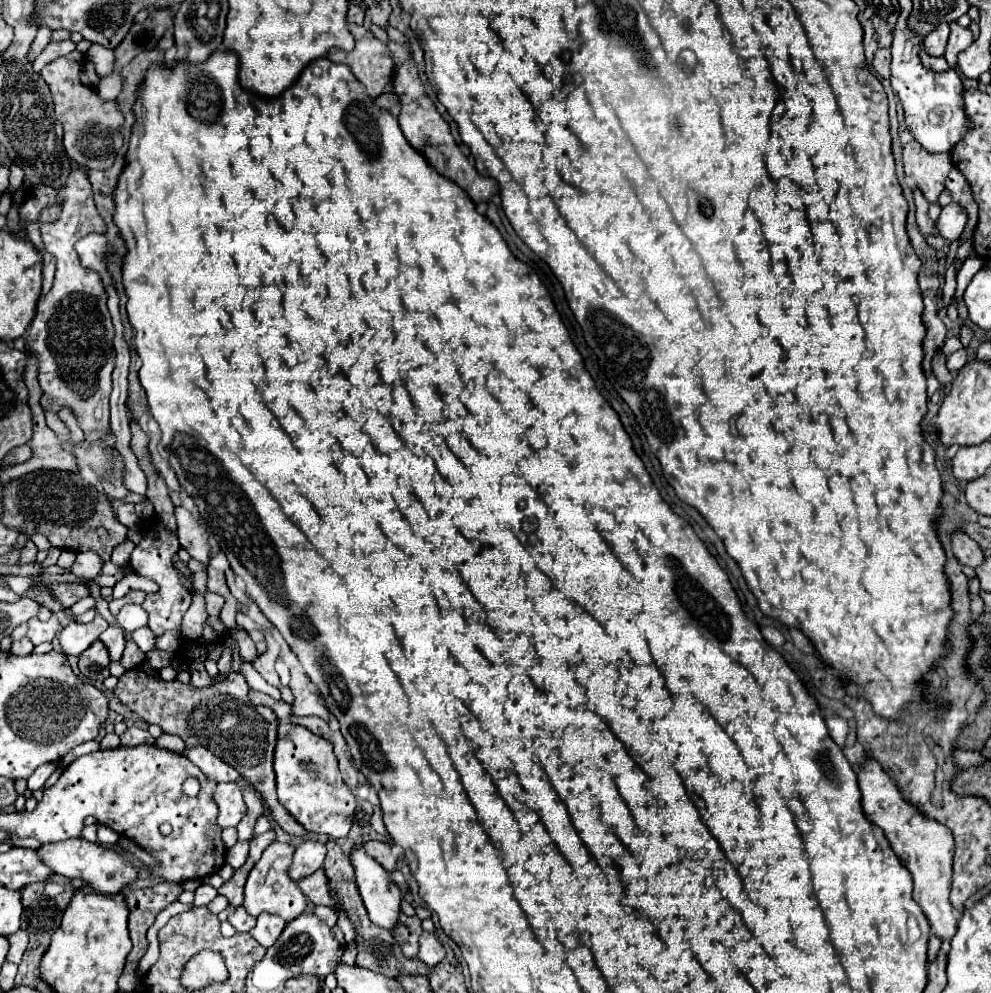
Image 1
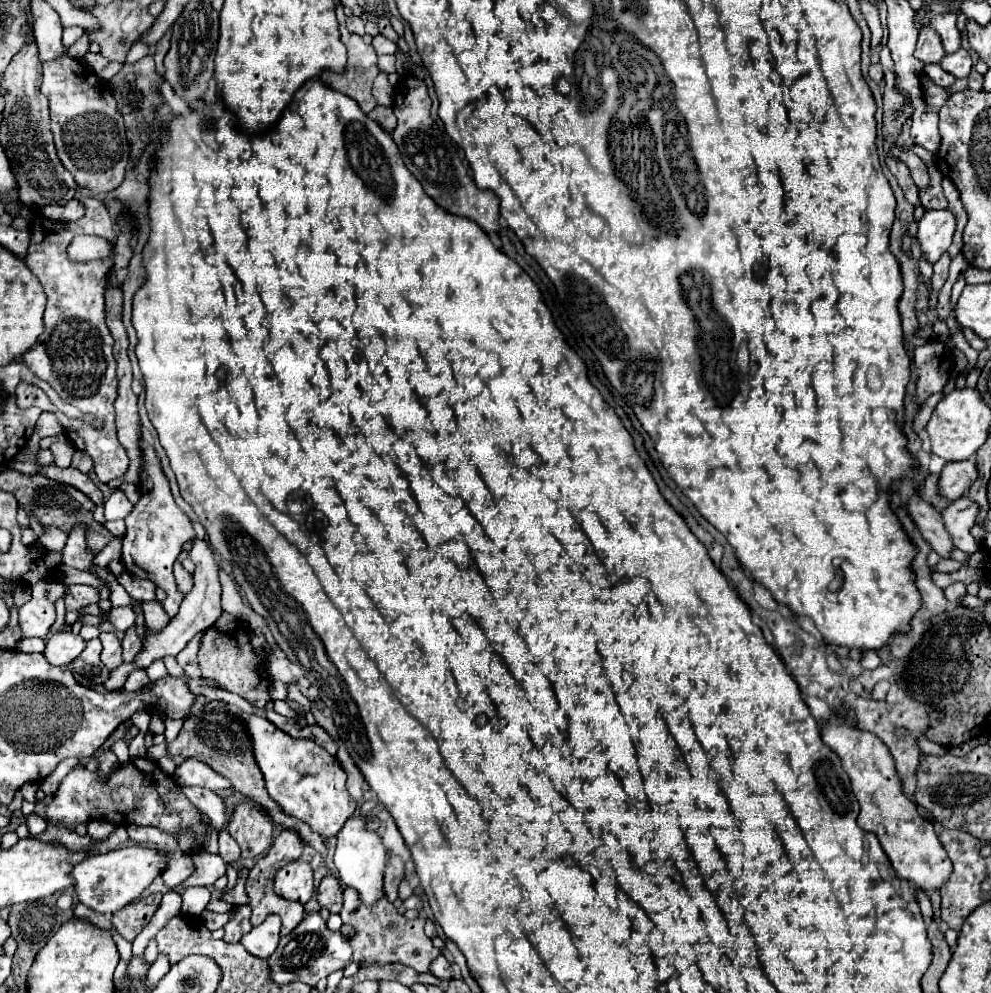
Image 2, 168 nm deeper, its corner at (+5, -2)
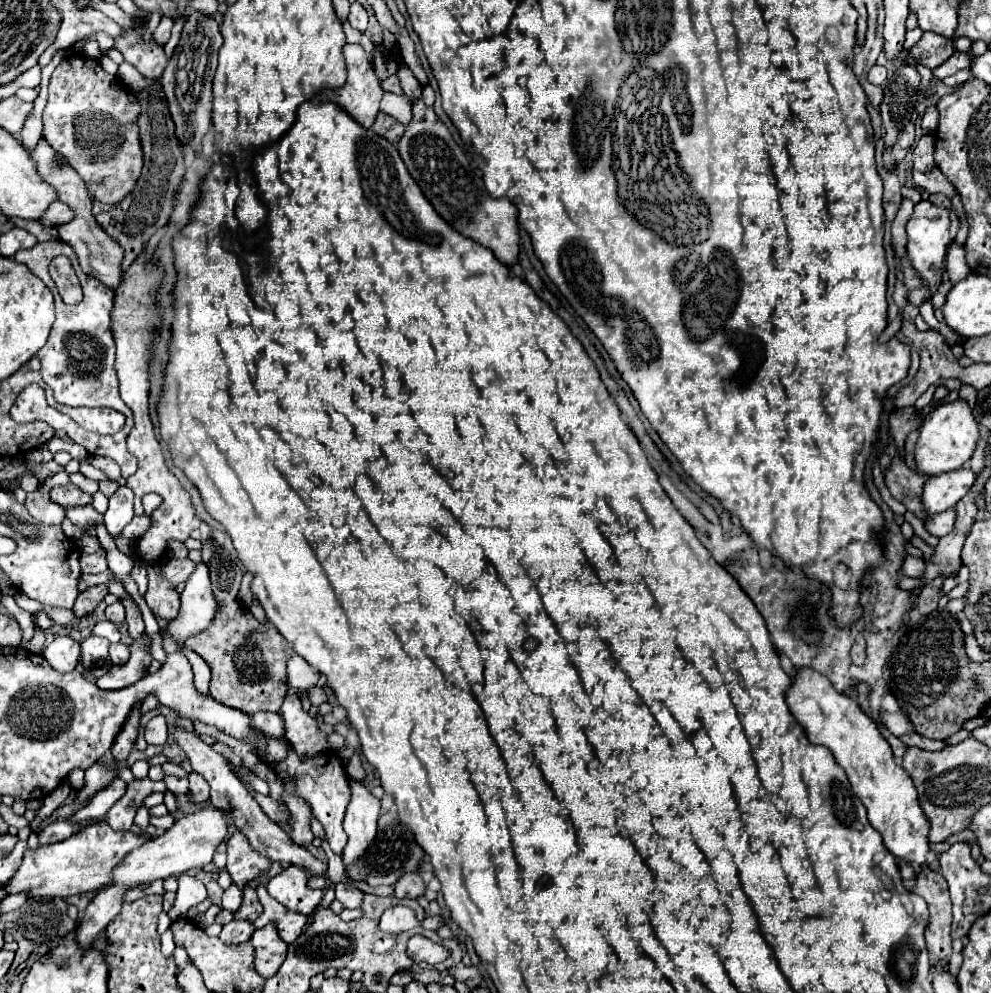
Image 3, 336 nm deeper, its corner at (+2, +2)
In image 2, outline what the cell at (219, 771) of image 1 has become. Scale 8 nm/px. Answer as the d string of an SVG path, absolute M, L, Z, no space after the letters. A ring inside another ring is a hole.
M187 759L183 765L179 765L175 771L175 777L179 785L197 785L197 787L205 787L211 791L231 789L231 783L223 775L219 775L209 765L197 759Z

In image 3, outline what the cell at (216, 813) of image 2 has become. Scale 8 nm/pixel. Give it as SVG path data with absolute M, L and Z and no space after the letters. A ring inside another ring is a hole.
M164 777L168 789L172 793L188 793L188 781L186 779L178 779L178 777Z

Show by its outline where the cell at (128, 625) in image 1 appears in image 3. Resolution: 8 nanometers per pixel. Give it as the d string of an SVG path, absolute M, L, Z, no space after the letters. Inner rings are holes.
M116 601L114 605L106 607L106 619L112 621L112 623L116 623L116 625L124 623L124 607L122 607L120 601Z

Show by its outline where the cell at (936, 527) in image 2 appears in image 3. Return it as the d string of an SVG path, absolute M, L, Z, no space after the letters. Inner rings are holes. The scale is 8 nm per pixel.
M896 457L886 473L886 485L892 493L892 497L906 505L908 511L912 511L918 519L926 521L926 509L922 507L922 491L924 491L924 477L910 471L906 463Z

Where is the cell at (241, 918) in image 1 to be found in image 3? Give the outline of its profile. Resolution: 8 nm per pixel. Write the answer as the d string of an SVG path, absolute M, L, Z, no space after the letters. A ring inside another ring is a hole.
M232 919L230 923L224 925L220 939L224 943L244 943L250 939L252 933L254 933L254 925L248 919Z

